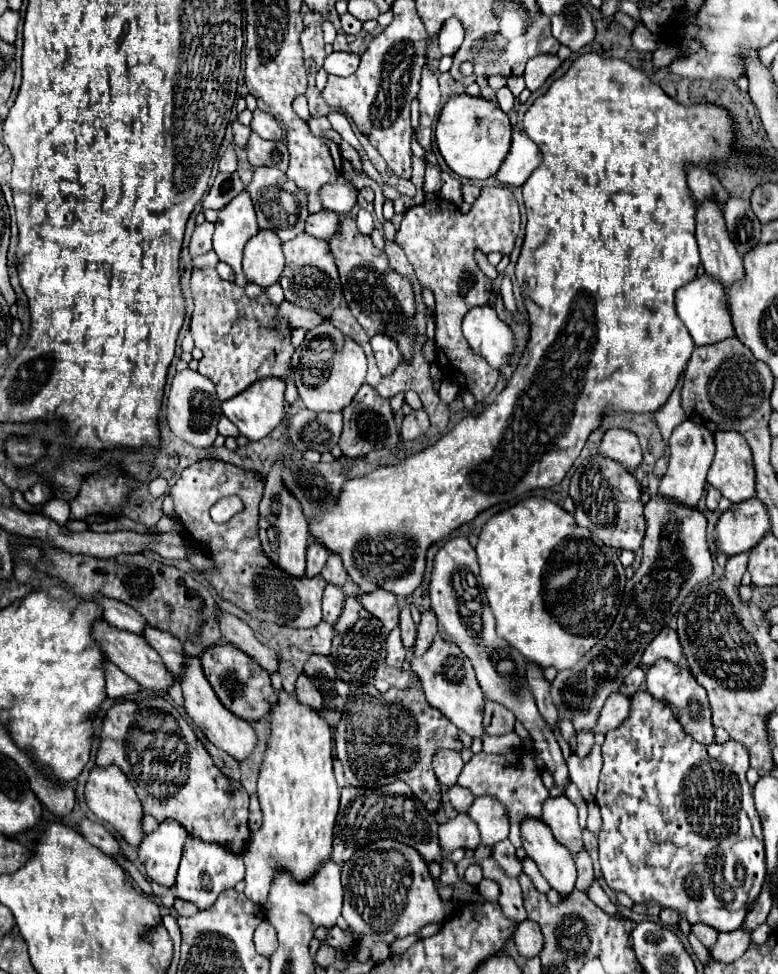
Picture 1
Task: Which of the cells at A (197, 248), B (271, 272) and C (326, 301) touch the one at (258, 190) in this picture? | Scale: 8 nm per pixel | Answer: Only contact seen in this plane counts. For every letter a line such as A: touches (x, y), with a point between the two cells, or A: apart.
A: apart
B: touches (274, 233)
C: touches (293, 237)

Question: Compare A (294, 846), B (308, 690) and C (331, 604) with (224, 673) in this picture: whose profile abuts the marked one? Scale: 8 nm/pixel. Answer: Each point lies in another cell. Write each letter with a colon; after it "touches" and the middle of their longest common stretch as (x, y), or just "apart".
A: touches (271, 703)
B: apart
C: apart

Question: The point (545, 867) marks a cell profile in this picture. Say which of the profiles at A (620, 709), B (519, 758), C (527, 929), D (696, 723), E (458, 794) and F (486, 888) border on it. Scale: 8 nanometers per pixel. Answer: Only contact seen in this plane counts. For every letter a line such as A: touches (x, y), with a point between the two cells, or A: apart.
A: apart
B: touches (529, 816)
C: apart
D: apart
E: apart
F: apart

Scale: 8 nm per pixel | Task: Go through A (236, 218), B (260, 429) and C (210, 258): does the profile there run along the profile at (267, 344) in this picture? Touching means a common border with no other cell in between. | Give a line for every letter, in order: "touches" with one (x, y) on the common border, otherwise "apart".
A: touches (239, 285)
B: touches (253, 383)
C: touches (204, 267)

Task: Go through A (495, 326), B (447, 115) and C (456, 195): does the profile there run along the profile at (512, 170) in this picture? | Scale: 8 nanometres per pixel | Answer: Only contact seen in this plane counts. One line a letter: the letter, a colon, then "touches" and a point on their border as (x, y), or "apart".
A: apart
B: touches (506, 154)
C: apart

